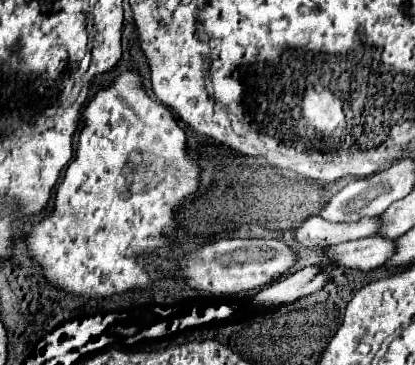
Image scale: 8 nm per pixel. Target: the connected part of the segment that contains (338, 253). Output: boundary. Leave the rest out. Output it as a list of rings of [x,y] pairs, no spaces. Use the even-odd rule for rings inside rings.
[[[367,236],[353,242],[343,242],[329,248],[331,262],[345,268],[359,268],[359,270],[373,270],[383,266],[397,250],[395,238],[385,236]]]

